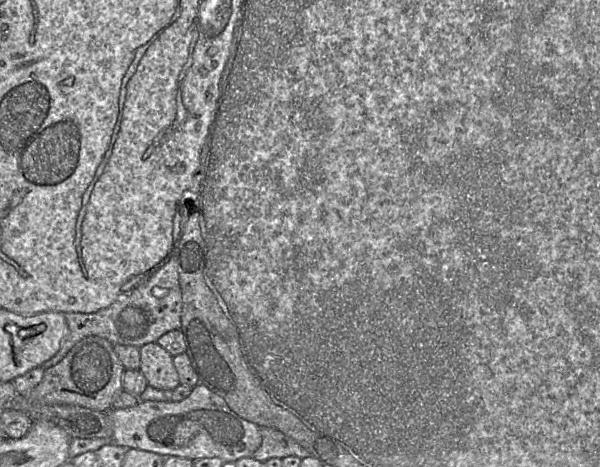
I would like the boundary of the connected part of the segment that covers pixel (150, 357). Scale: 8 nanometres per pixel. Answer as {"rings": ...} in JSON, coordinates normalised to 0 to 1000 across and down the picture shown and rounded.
{"rings":[[[262,732],[245,734],[232,749],[232,792],[247,824],[270,837],[288,837],[300,822],[288,762]]]}

